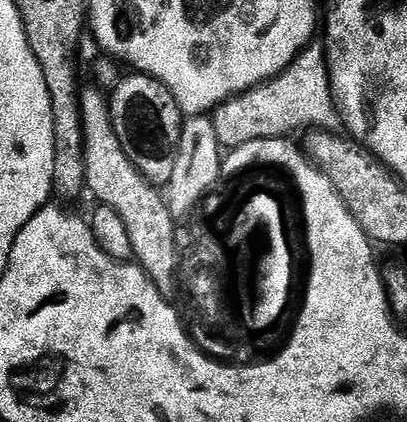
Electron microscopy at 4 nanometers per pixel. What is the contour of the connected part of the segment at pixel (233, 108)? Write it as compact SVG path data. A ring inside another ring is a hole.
M307 46L283 72L268 79L260 87L234 95L215 108L213 120L221 148L240 147L249 141L291 137L294 131L335 131L340 126L339 109L331 92L327 53L322 46L315 46Z

